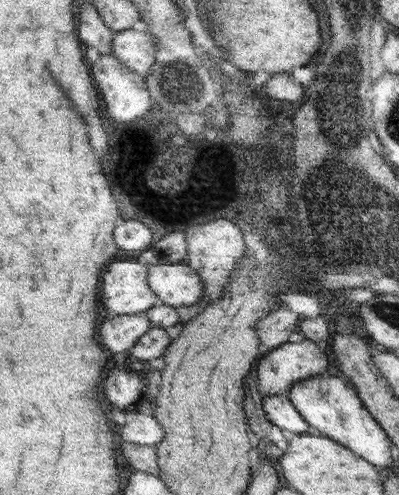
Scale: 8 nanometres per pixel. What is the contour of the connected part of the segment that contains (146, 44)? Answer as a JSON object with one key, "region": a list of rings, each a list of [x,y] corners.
{"region":[[[135,29],[116,32],[112,53],[129,69],[146,78],[156,62],[157,39],[150,32]]]}

